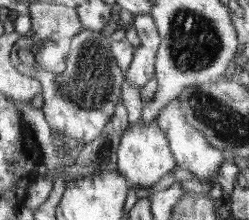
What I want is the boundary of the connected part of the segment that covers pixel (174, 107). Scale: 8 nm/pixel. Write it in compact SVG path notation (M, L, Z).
M179 97L161 111L156 117L156 123L160 125L160 130L167 134L174 158L176 158L176 166L190 171L199 182L216 183L218 170L221 166L224 168L224 157L227 158L228 155L224 156L226 152L218 150L201 130L187 121Z

